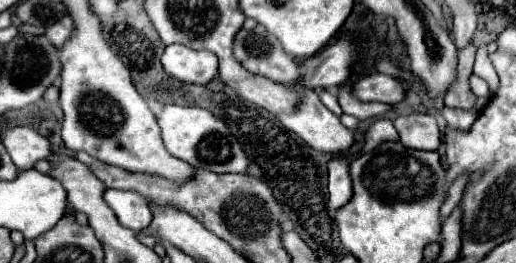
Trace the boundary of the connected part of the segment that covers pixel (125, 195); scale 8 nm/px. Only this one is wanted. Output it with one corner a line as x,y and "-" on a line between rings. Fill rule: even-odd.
106,189
104,201
112,207
118,221
136,233
144,231
152,223
152,207
148,199
142,197
138,191

